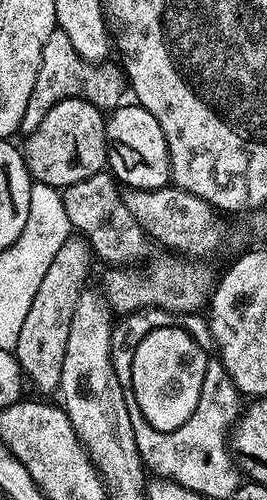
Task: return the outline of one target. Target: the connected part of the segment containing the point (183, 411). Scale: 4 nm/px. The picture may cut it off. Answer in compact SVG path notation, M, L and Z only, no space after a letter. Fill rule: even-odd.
M180 321L164 323L160 327L146 329L132 347L130 361L132 369L142 377L123 385L124 391L146 391L146 403L134 407L140 417L140 425L146 431L154 431L158 437L168 437L178 431L184 435L184 421L196 413L202 405L200 375L204 367L202 355L212 355L215 350L214 338L207 322L202 327L184 325Z

